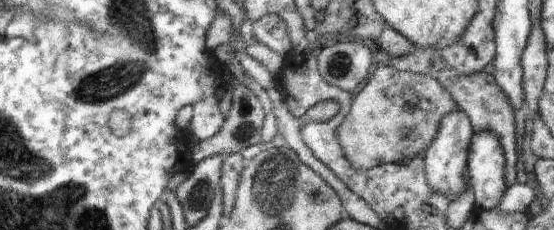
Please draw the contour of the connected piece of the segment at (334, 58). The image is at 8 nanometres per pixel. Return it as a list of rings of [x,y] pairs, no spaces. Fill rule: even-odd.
[[[361,41],[324,46],[316,55],[318,73],[331,86],[354,93],[372,73],[372,54]]]

